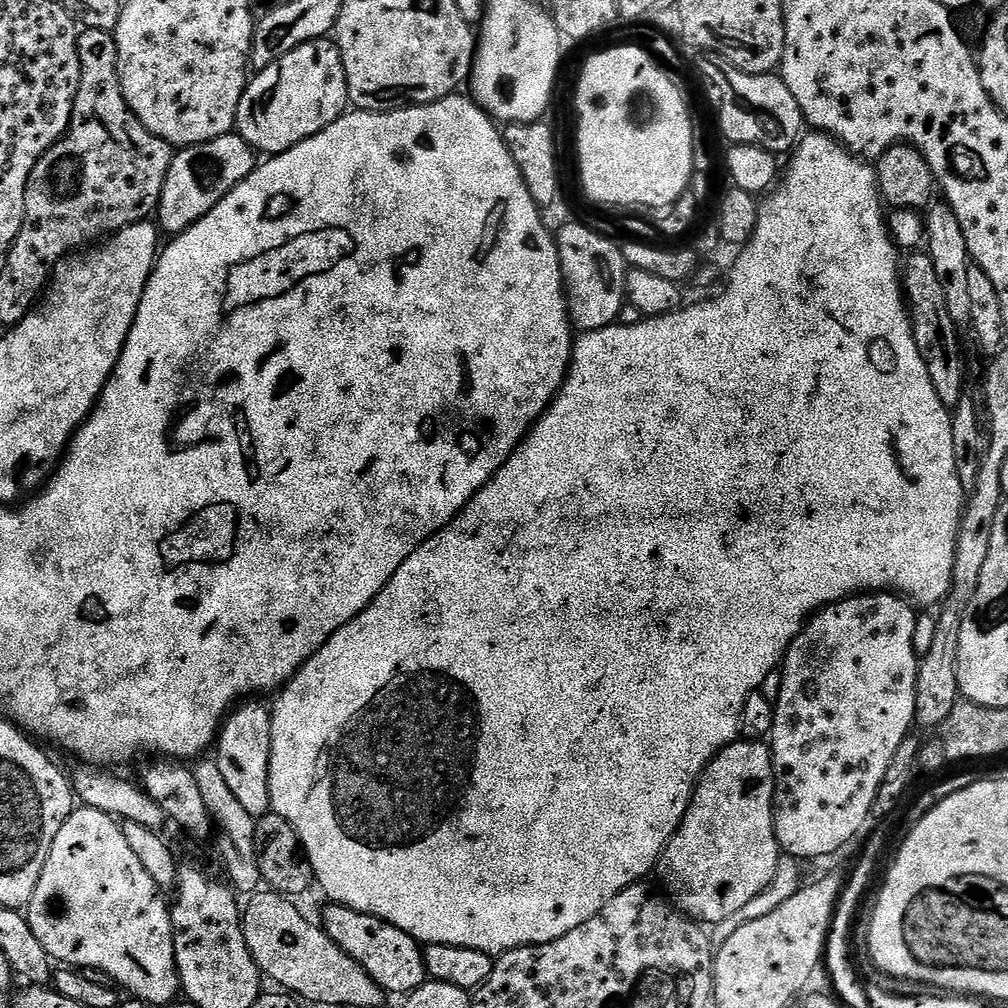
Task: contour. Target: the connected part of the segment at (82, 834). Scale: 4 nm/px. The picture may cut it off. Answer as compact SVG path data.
M80 806L72 811L70 818L66 818L66 822L62 822L62 830L58 830L58 834L54 838L54 846L46 858L46 866L42 866L42 874L38 878L34 898L28 903L26 915L30 922L30 930L34 930L38 942L42 942L42 946L46 946L48 955L52 957L53 961L64 966L71 966L77 970L86 968L102 970L103 973L110 974L114 985L124 987L128 991L127 995L129 997L143 1000L145 1005L168 1004L176 995L178 997L181 995L182 989L180 987L180 975L176 969L170 904L169 901L164 901L160 896L163 896L162 890L156 885L154 878L150 878L150 874L146 874L146 866L142 866L142 862L138 862L134 850L130 850L130 842L126 842L126 834L121 821L114 816L107 816L102 810Z

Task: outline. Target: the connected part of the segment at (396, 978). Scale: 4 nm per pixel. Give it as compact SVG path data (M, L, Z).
M332 902L327 906L329 908L322 919L324 933L338 947L346 950L346 954L350 954L350 958L354 958L354 962L358 962L370 978L374 978L385 994L392 995L393 992L399 998L407 997L408 993L418 990L429 979L424 965L424 948L410 934L398 930L398 926L382 918L349 908L347 904Z

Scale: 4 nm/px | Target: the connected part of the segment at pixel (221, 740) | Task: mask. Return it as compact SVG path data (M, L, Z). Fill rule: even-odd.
M244 702L239 705L223 721L218 733L218 739L214 745L214 759L218 770L226 777L226 783L230 785L230 790L234 798L252 816L257 818L267 816L272 811L270 802L270 746L272 745L272 714L269 705L256 704L260 702Z

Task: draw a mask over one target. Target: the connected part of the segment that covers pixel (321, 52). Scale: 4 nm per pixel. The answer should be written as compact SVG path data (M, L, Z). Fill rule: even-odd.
M332 38L311 40L298 46L298 50L290 50L290 54L286 54L279 62L266 66L266 70L256 72L249 79L248 87L242 94L242 102L238 102L235 131L257 153L279 154L326 130L326 126L344 115L349 104L348 83L340 57L340 47Z

